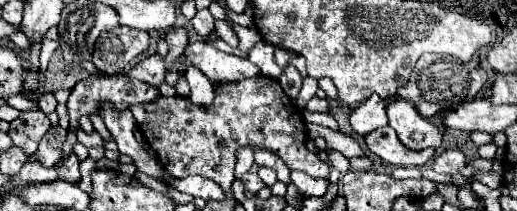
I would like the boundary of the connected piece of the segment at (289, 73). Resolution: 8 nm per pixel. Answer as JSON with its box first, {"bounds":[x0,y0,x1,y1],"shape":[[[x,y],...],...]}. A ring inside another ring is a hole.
{"bounds":[278,65,302,99],"shape":[[[290,65],[290,67],[286,67],[286,69],[282,71],[278,83],[282,85],[284,93],[286,93],[290,99],[296,99],[298,93],[300,93],[300,87],[302,87],[302,77],[300,77],[298,69]]]}

